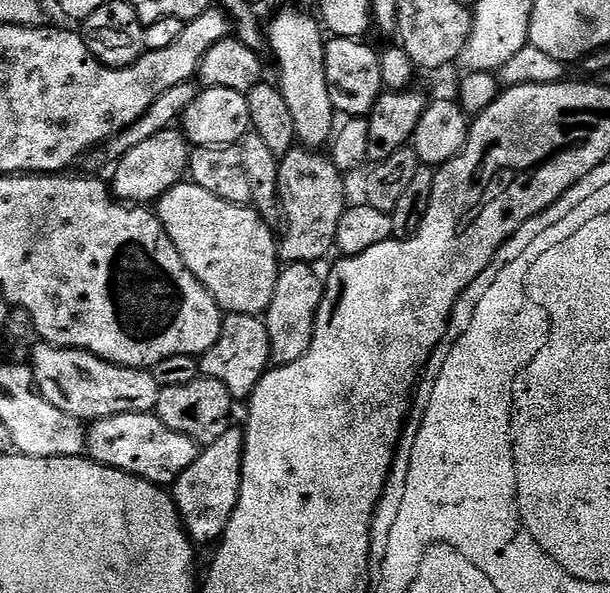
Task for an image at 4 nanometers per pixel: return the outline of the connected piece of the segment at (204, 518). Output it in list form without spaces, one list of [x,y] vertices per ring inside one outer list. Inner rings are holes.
[[[229,429],[222,433],[222,437],[218,437],[218,441],[207,444],[194,465],[190,465],[190,469],[182,472],[175,483],[171,484],[170,494],[193,544],[215,544],[223,539],[226,525],[230,525],[230,517],[238,505],[243,460],[244,432],[240,429]]]

